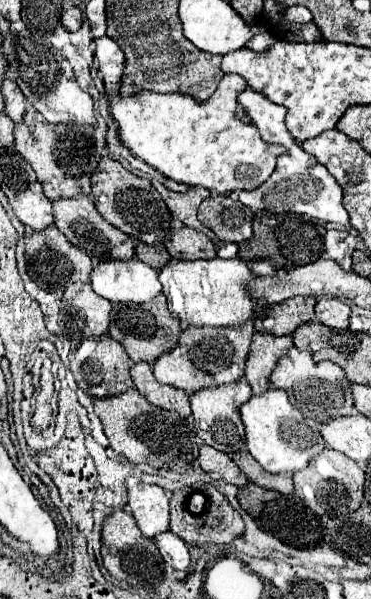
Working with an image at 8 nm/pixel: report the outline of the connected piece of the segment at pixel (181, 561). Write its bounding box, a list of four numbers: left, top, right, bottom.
[155,531,191,571]

